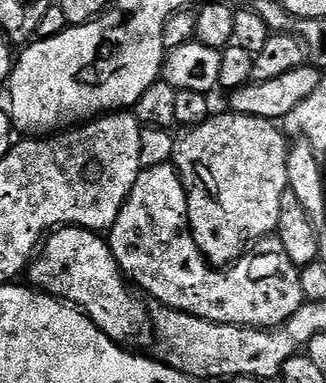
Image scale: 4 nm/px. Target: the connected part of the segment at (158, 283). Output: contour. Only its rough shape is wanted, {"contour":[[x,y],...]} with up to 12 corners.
{"contour":[[171,163],[106,239],[156,304],[267,330],[306,302],[279,242],[223,270],[196,251]]}

